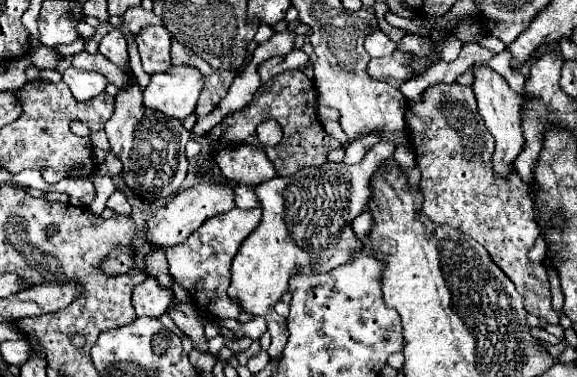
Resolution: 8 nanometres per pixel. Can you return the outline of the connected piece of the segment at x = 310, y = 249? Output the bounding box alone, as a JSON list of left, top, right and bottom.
[229,156,383,361]

